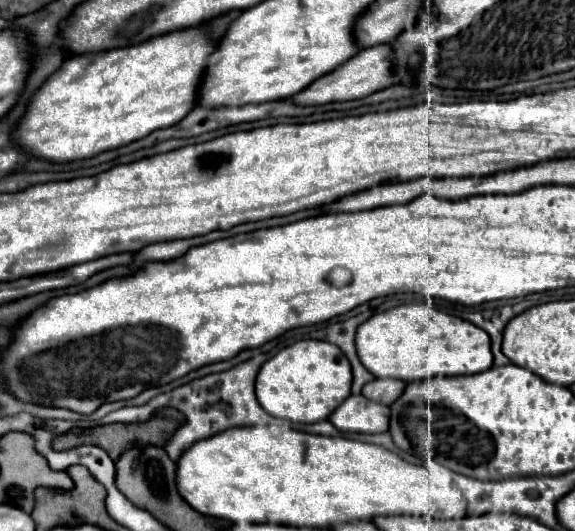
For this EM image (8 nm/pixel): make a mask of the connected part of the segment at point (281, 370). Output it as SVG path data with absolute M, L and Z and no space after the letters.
M304 339L282 349L260 367L256 377L256 397L274 417L290 419L294 423L316 423L328 419L350 395L350 385L352 369L346 355L328 341Z

